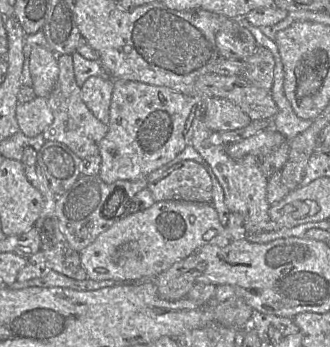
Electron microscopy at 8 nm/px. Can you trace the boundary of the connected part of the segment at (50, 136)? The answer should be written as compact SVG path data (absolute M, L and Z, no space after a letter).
M58 55L58 67L58 79L47 97L54 120L43 132L44 139L65 144L82 160L89 156L99 155L99 145L108 131L108 125L98 120L84 103L81 87L75 80L72 55Z

